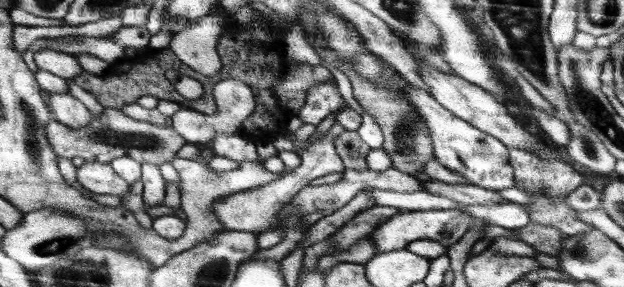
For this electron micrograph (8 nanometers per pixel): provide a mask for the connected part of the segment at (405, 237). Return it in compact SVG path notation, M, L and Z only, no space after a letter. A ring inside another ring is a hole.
M451 208L451 210L403 211L403 214L395 214L383 226L379 226L375 232L367 237L367 240L375 243L375 251L378 254L406 249L409 242L423 239L433 240L439 242L442 246L449 247L457 244L467 234L472 222L471 215L463 212L463 210L457 210L457 208Z

